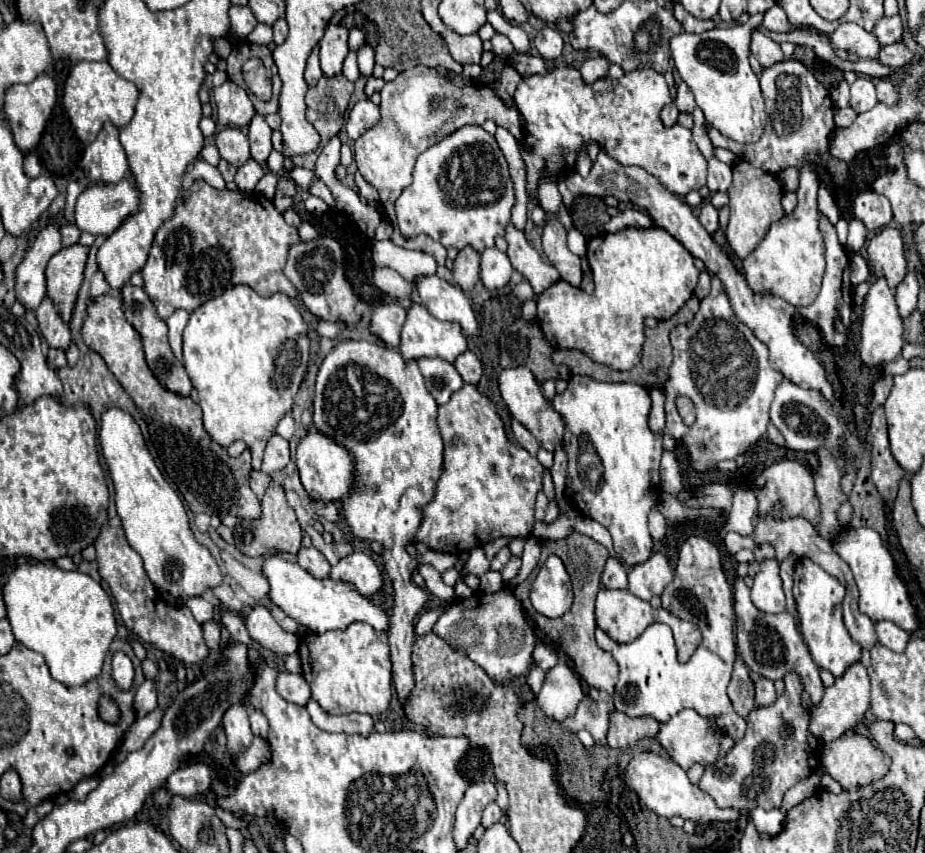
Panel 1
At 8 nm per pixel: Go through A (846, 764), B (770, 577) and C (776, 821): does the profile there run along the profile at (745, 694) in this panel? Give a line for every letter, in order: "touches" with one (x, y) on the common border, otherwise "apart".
A: apart
B: apart
C: apart

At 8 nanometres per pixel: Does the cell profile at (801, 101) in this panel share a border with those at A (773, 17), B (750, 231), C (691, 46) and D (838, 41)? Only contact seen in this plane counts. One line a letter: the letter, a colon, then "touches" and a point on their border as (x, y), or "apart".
A: apart
B: touches (757, 167)
C: touches (764, 123)
D: apart

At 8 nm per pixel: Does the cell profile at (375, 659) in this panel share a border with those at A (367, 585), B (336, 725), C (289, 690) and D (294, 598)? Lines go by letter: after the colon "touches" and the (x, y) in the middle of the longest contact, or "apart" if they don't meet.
A: apart
B: touches (343, 714)
C: touches (307, 683)
D: touches (347, 627)

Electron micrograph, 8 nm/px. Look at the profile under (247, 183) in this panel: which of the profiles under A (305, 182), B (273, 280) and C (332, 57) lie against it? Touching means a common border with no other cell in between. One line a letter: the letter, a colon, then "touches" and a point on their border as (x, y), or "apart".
A: apart
B: touches (245, 191)
C: apart

